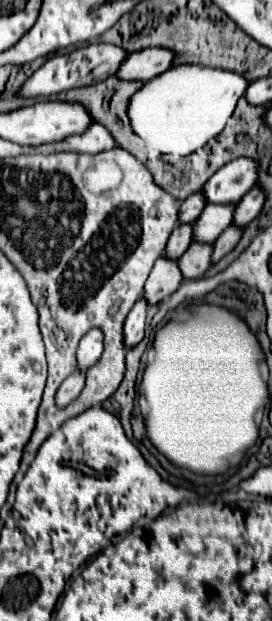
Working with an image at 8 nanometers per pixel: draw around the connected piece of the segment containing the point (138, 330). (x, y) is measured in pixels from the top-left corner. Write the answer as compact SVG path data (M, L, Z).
M140 299L132 311L128 313L126 321L124 321L124 347L132 349L136 347L142 339L144 339L144 321L146 321L146 309L148 303L144 303L144 299Z

